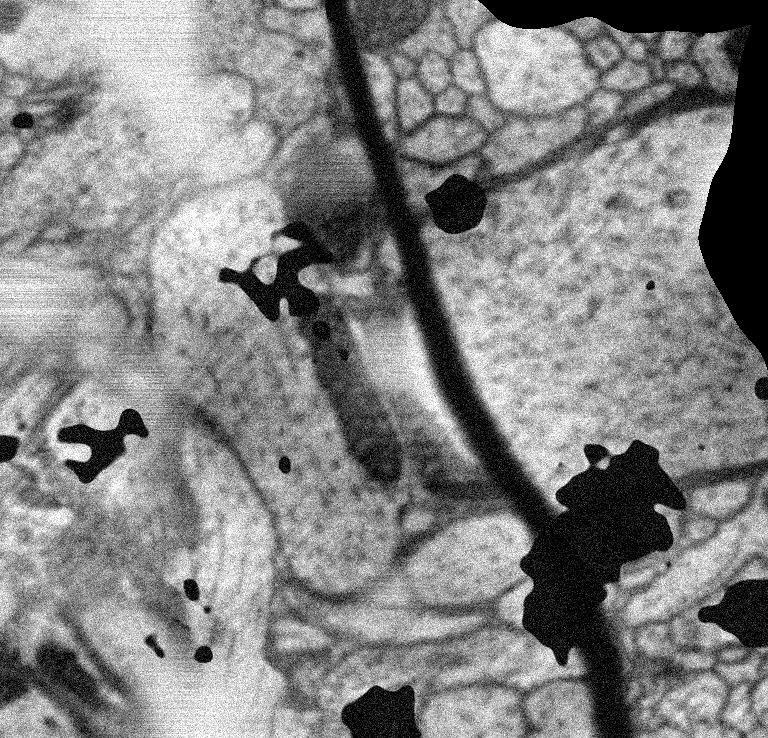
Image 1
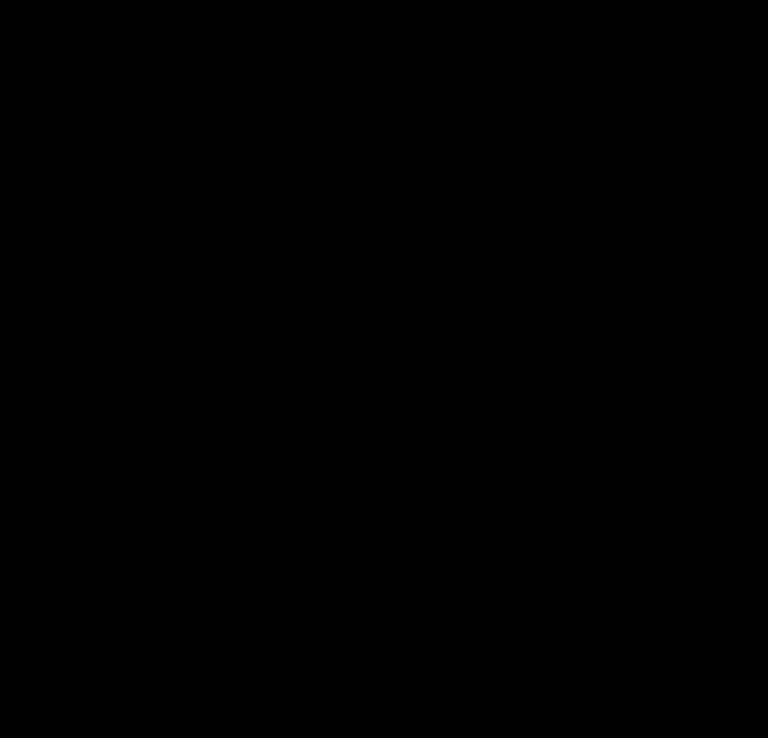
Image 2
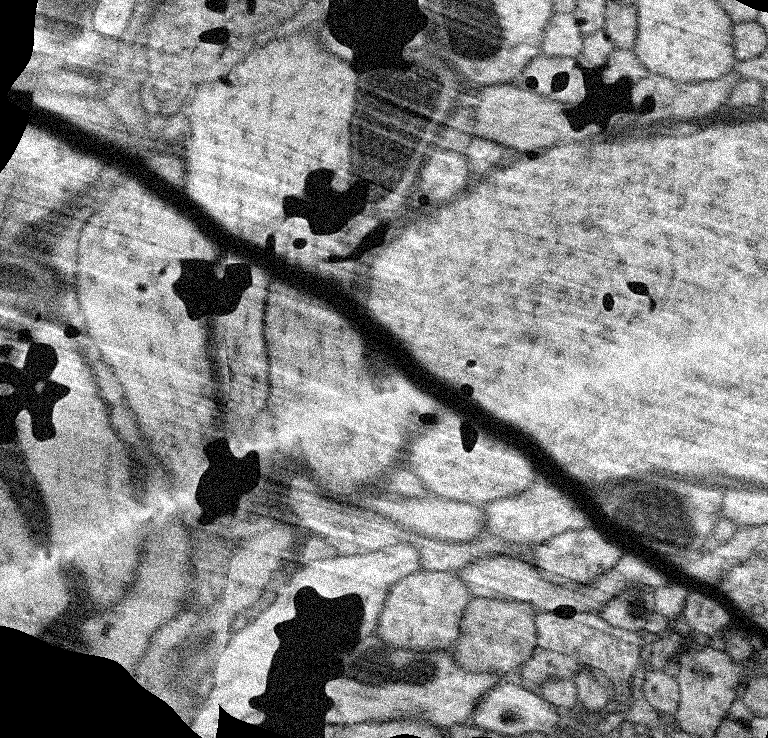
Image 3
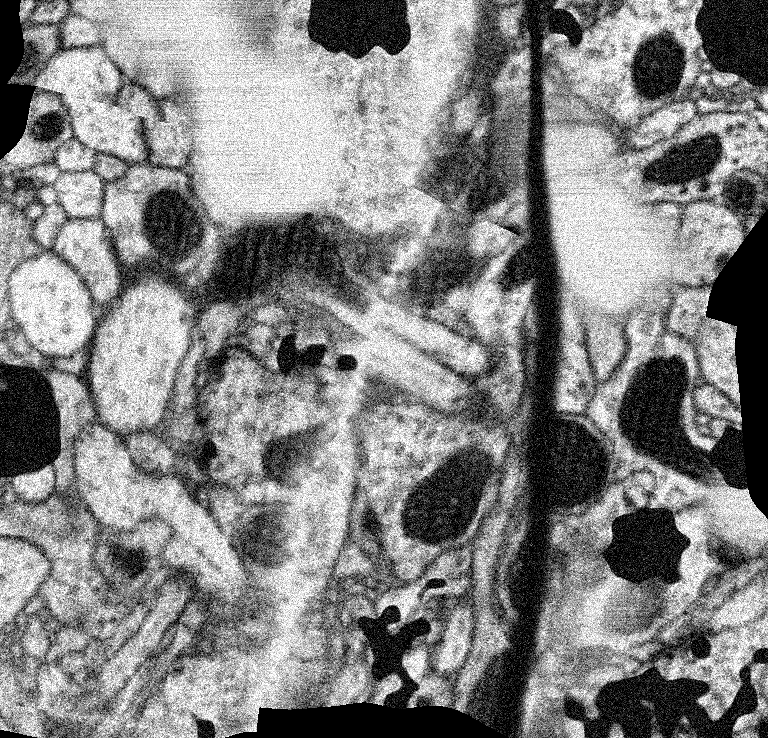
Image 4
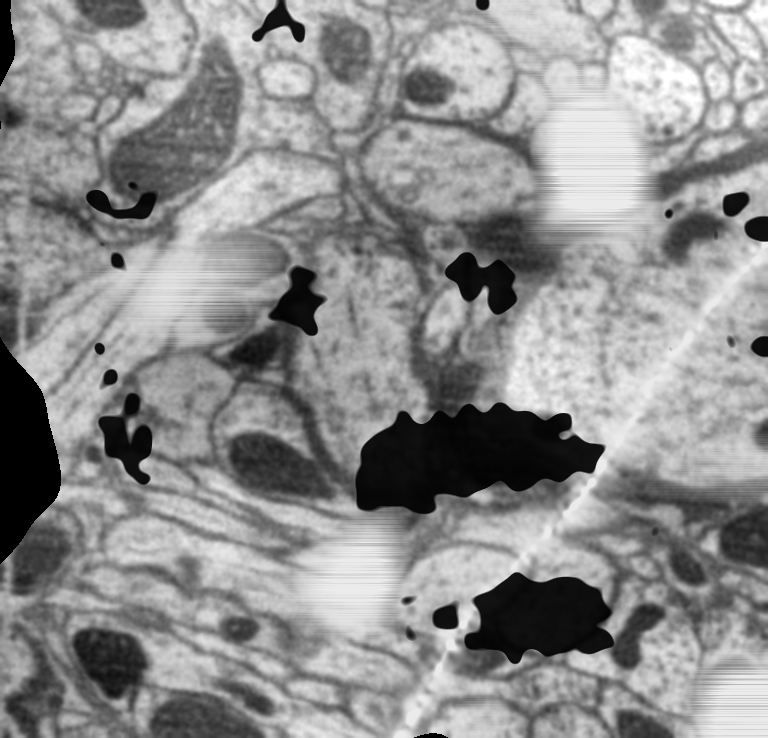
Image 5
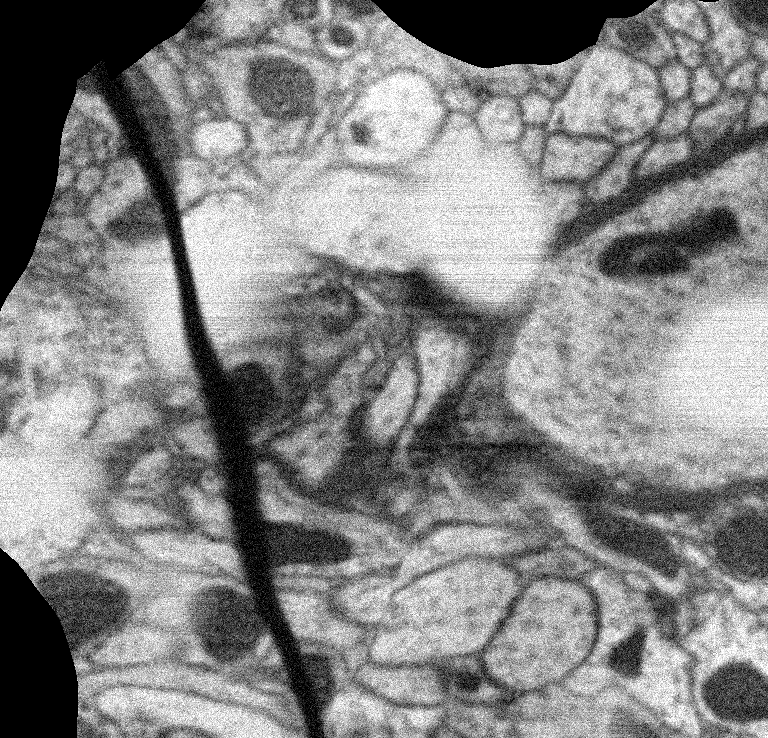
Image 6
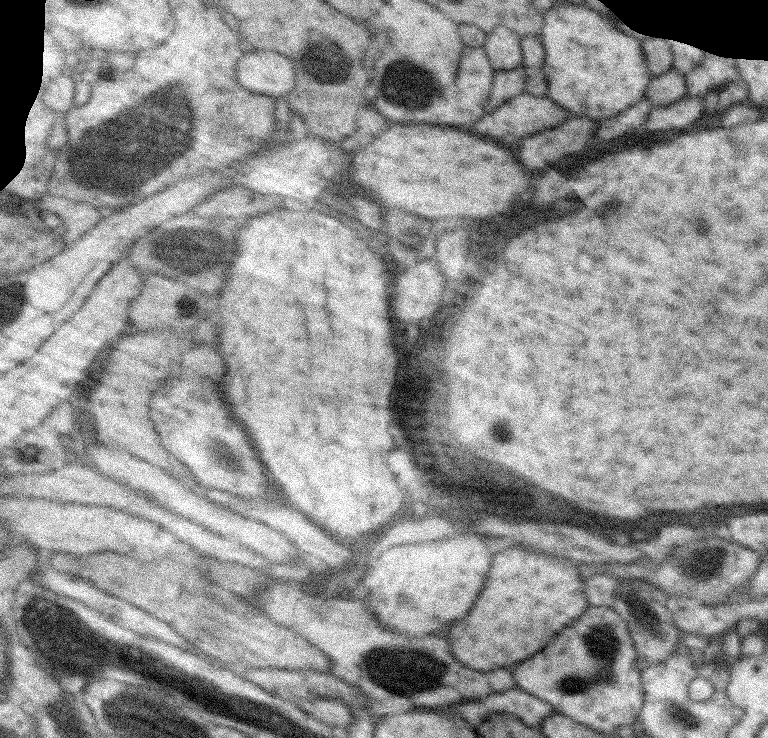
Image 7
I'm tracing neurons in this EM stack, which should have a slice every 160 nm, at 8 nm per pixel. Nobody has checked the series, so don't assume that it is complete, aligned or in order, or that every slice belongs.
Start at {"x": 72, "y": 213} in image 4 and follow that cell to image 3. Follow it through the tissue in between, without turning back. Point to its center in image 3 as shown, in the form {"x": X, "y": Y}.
{"x": 593, "y": 5}

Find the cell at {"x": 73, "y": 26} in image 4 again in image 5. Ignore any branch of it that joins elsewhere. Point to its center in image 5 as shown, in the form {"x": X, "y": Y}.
{"x": 719, "y": 79}

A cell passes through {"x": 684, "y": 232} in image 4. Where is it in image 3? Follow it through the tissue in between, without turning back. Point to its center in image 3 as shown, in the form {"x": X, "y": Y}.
{"x": 499, "y": 638}

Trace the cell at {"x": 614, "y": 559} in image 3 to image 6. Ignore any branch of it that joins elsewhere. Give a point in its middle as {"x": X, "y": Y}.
{"x": 636, "y": 649}

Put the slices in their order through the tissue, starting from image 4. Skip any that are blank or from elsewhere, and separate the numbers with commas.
4, 6, 5, 7, 1, 3

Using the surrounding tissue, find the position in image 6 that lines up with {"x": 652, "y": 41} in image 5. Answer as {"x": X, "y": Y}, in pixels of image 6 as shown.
{"x": 611, "y": 34}

